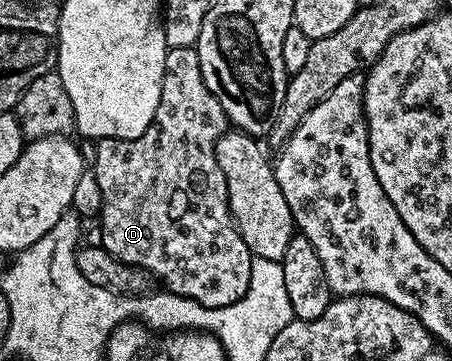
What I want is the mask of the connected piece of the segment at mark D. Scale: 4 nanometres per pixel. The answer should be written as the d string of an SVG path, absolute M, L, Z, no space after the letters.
M198 47L193 48L168 48L165 58L165 74L161 82L161 102L157 106L157 114L153 122L141 134L132 140L101 140L94 145L95 147L95 165L93 171L97 178L97 186L101 186L101 198L103 199L103 210L101 221L103 220L103 240L101 246L113 258L122 263L131 264L135 268L142 268L148 275L159 280L166 291L189 298L206 308L220 308L229 306L237 302L249 290L251 281L251 262L252 255L249 246L245 246L245 238L241 238L239 228L235 224L233 214L229 210L229 198L225 190L225 174L221 174L221 166L217 166L217 138L222 132L228 131L229 121L225 110L221 110L221 102L205 86L205 78L201 78L201 66L199 65Z

